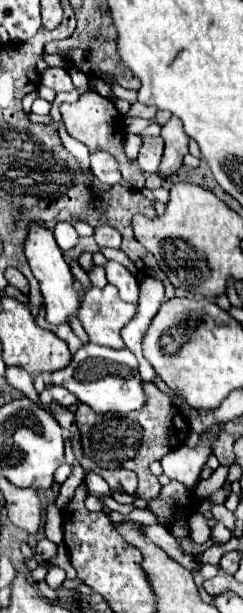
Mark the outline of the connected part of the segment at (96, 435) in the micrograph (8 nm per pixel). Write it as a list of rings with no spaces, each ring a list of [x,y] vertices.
[[[142,383],[142,389],[146,395],[146,405],[142,409],[130,413],[96,413],[88,405],[78,405],[76,423],[82,435],[84,453],[98,467],[124,467],[134,471],[138,475],[138,499],[152,501],[154,497],[158,497],[162,485],[158,483],[156,475],[148,471],[148,465],[150,461],[162,459],[162,455],[166,455],[186,439],[188,423],[186,417],[182,417],[170,403],[168,395],[164,395],[154,383]]]

